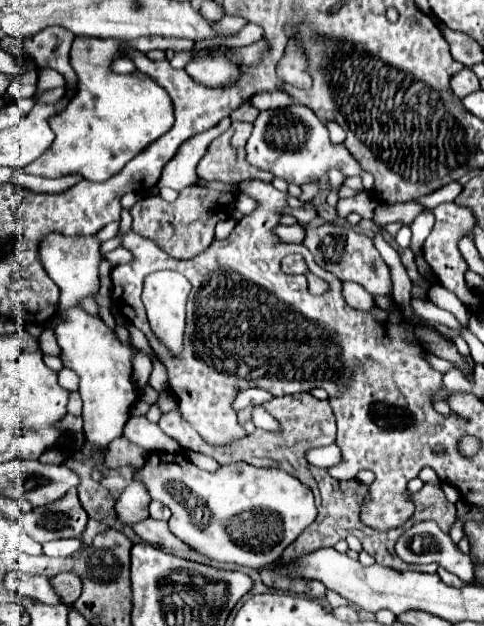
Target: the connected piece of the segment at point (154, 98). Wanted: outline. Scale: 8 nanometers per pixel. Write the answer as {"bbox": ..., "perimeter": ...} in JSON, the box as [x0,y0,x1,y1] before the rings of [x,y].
{"bbox":[22,37,174,181],"perimeter":[[[94,37],[74,39],[70,63],[78,73],[76,95],[70,99],[70,103],[62,113],[50,117],[48,123],[50,129],[56,133],[56,139],[50,145],[50,149],[42,157],[38,157],[38,161],[32,161],[22,169],[24,173],[48,177],[48,179],[56,179],[64,175],[82,175],[88,181],[106,181],[112,175],[116,175],[132,157],[144,151],[150,143],[154,143],[174,125],[174,109],[170,97],[148,75],[144,75],[142,71],[134,71],[128,75],[116,75],[108,71],[110,61],[108,61],[108,53],[104,51],[106,43],[108,43],[106,39],[94,39]]]}

